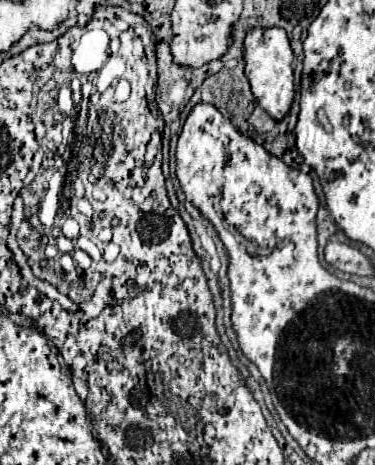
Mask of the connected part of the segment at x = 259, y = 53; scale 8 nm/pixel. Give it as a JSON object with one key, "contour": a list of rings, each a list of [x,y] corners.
{"contour":[[[253,28],[245,34],[245,76],[249,78],[251,90],[265,112],[269,112],[275,120],[281,120],[293,102],[295,86],[293,86],[293,50],[289,46],[289,36],[283,28]]]}

